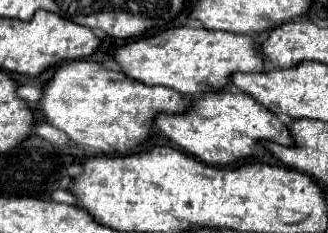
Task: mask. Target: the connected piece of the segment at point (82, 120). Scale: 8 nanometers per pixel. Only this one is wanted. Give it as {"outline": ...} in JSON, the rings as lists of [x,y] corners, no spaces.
{"outline":[[[67,60],[57,66],[51,80],[43,84],[43,96],[37,102],[37,112],[57,130],[63,130],[69,140],[77,146],[85,148],[101,148],[105,154],[127,154],[131,152],[139,142],[143,142],[149,136],[149,128],[153,122],[153,114],[159,112],[181,112],[187,108],[187,102],[183,96],[171,88],[165,86],[147,86],[141,84],[121,72],[113,72],[103,68],[97,62],[89,60]]]}

